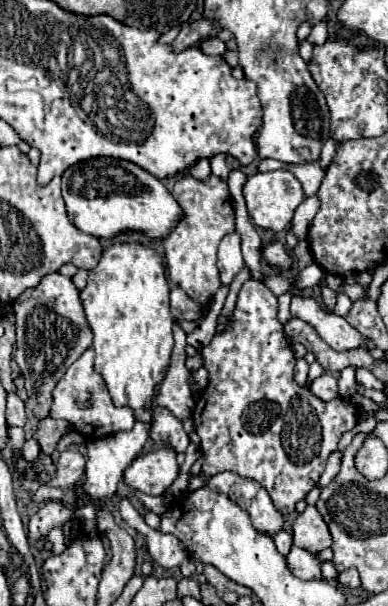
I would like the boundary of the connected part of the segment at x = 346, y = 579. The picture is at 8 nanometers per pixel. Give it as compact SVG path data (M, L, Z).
M349 568L349 570L341 572L337 580L339 580L341 586L345 586L345 588L349 588L349 590L355 590L355 588L361 586L361 582L359 582L359 574L357 574L355 568Z

